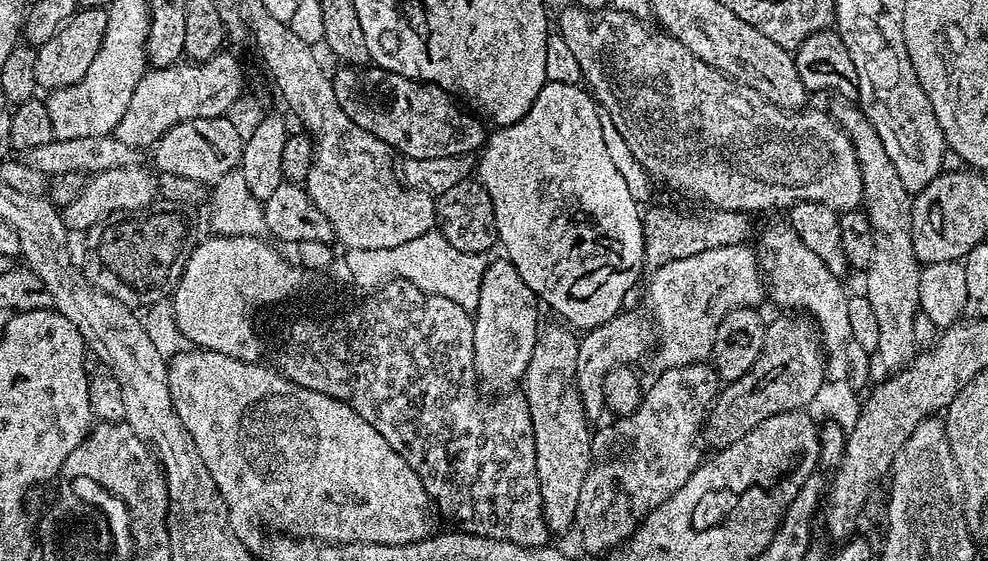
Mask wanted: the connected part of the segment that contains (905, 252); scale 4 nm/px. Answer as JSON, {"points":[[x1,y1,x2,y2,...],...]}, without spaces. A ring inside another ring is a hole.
{"points":[[836,102,836,105,830,108,830,114,840,124,840,129,852,139,854,154,862,170,862,208,874,234,874,254,863,273,863,291,878,321,878,346,875,355,880,356,881,362,888,370,899,370,910,364,918,355,914,320,920,312,918,286,922,265,914,254,912,241,914,196,906,190,906,186,902,186,902,178,898,178,898,170,894,170,894,162,890,162,890,154,886,154,886,146,882,146,878,130,874,130,872,123,864,117,863,111,855,103]]}

